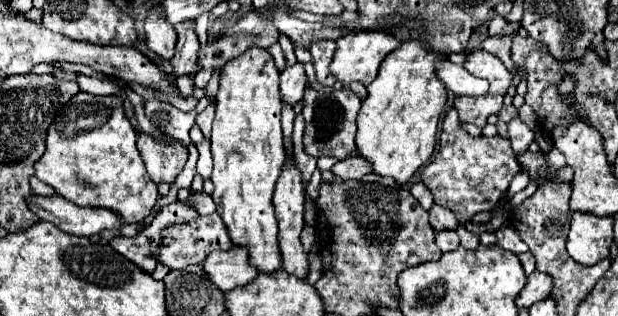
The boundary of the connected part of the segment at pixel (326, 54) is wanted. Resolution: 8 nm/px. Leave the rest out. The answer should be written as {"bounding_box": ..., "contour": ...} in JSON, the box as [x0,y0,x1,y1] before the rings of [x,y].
{"bounding_box":[311,40,335,86],"contour":[[[325,40],[325,42],[315,42],[311,48],[311,56],[313,56],[313,66],[315,66],[315,76],[317,82],[323,86],[333,86],[335,84],[335,76],[329,70],[329,64],[333,60],[333,52],[335,52],[335,42]]]}

